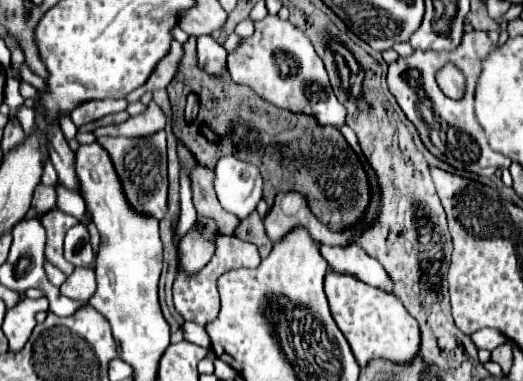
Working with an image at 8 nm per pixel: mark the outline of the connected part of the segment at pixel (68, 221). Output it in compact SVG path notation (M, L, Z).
M53 209L53 213L47 213L43 215L41 219L45 231L47 231L47 247L45 247L45 255L47 259L57 265L63 273L71 275L73 273L73 265L63 257L63 239L65 239L65 233L75 227L79 221L59 209Z

